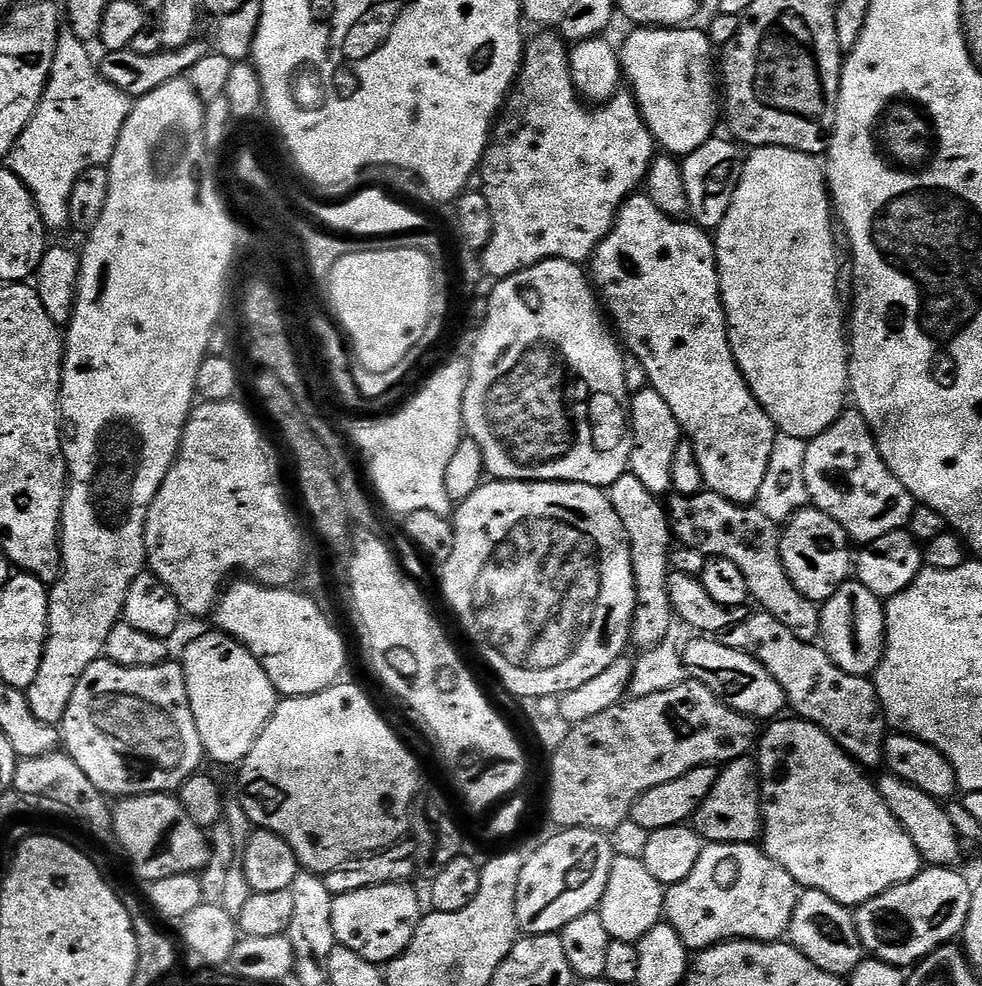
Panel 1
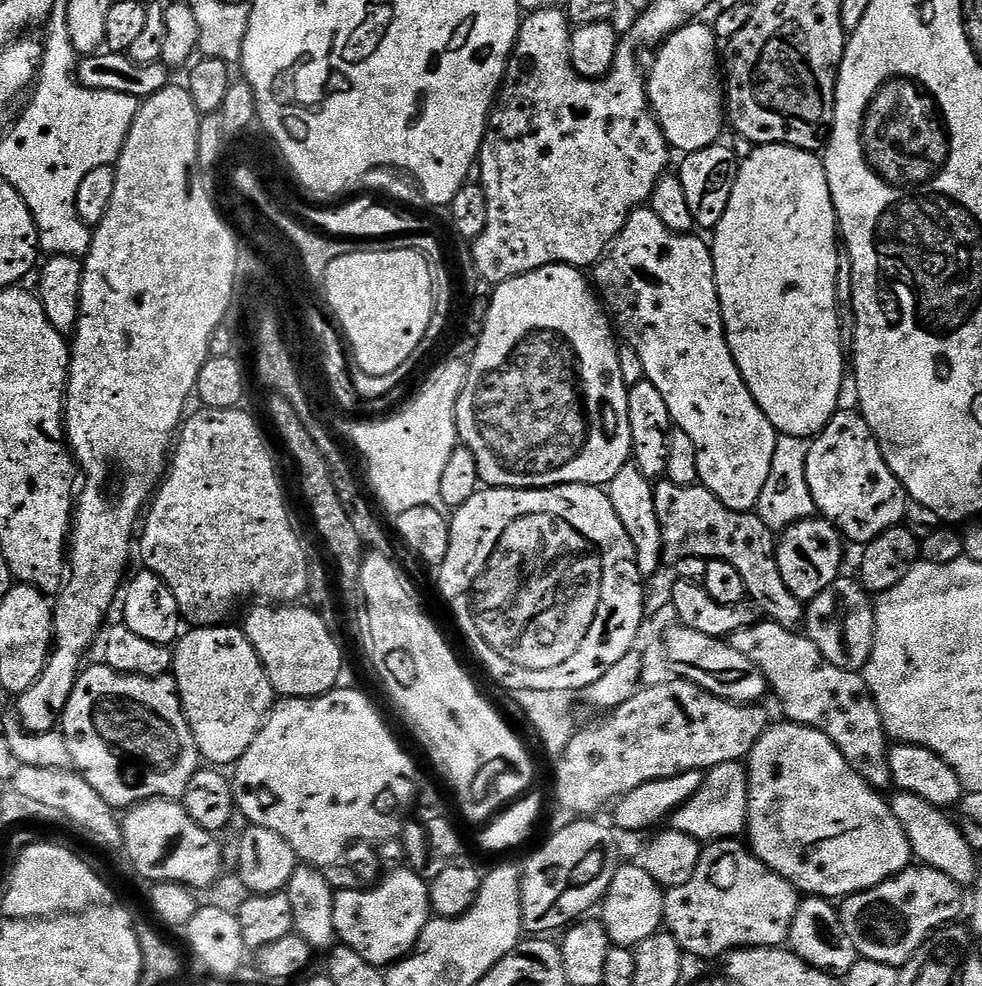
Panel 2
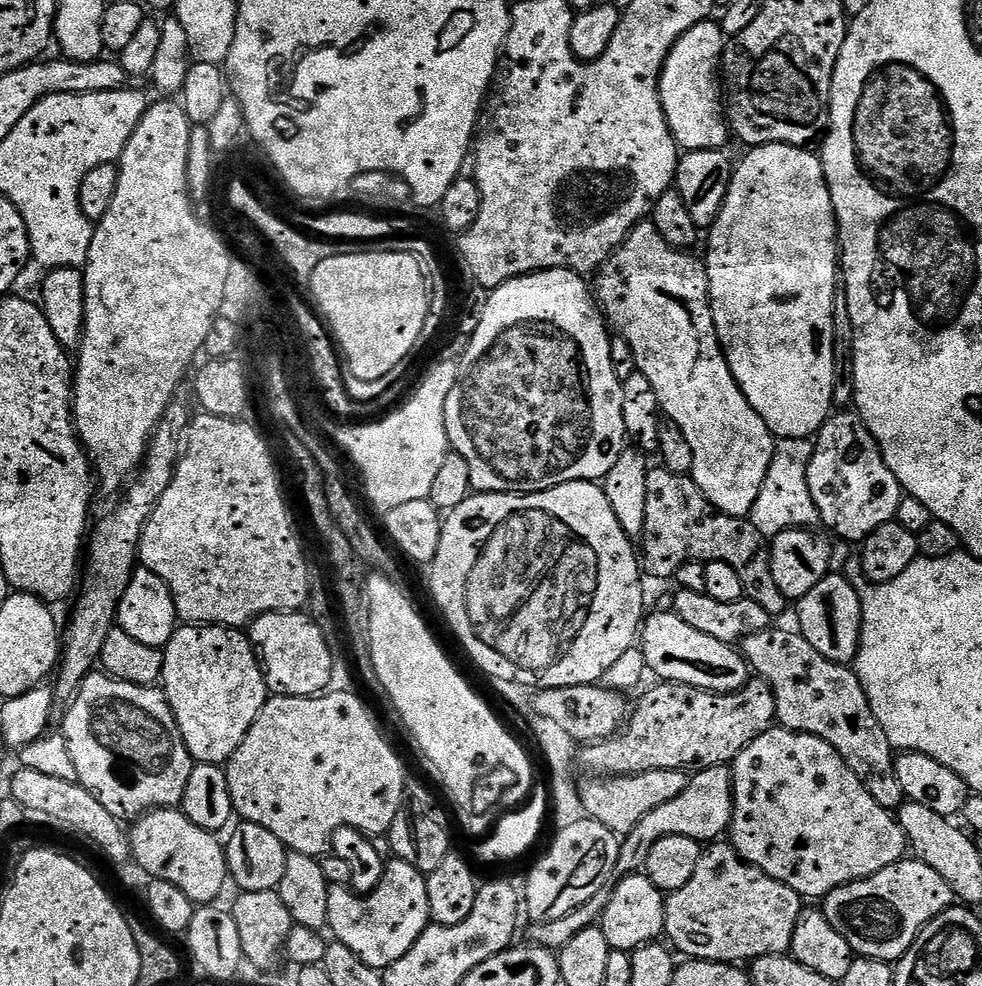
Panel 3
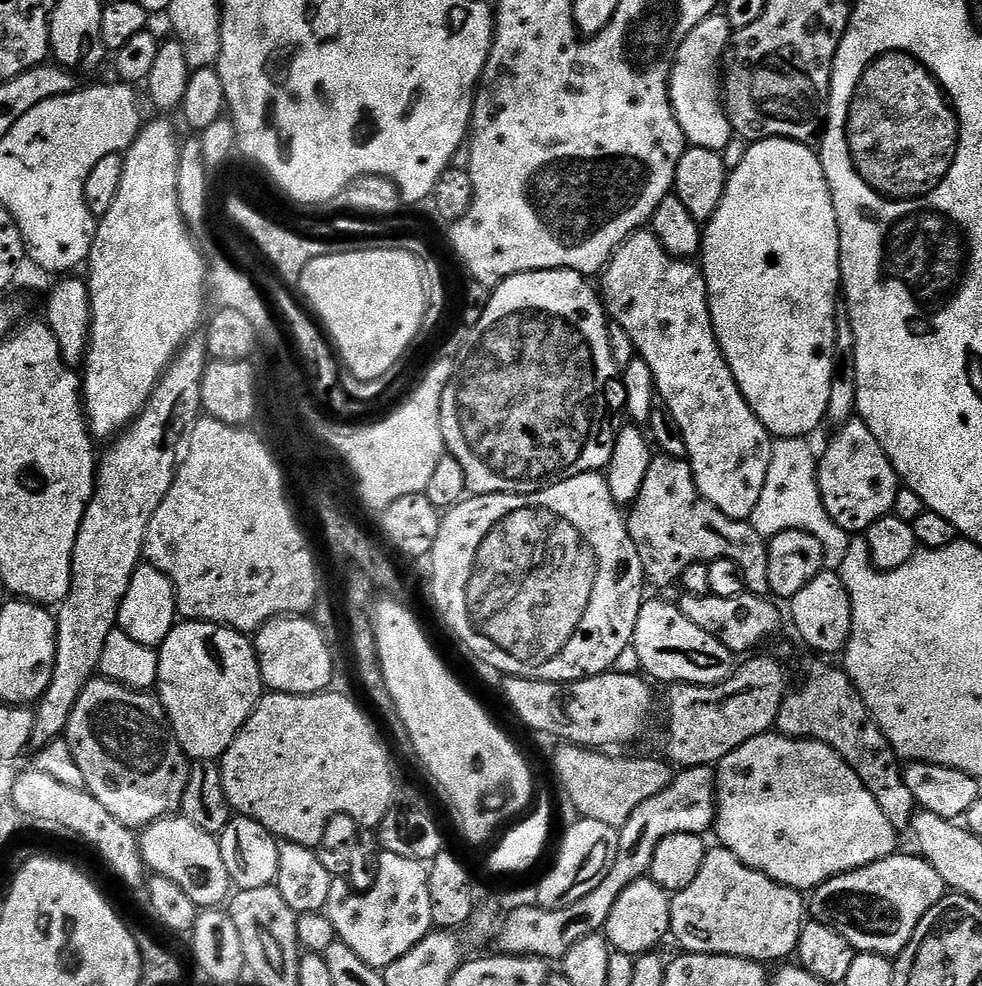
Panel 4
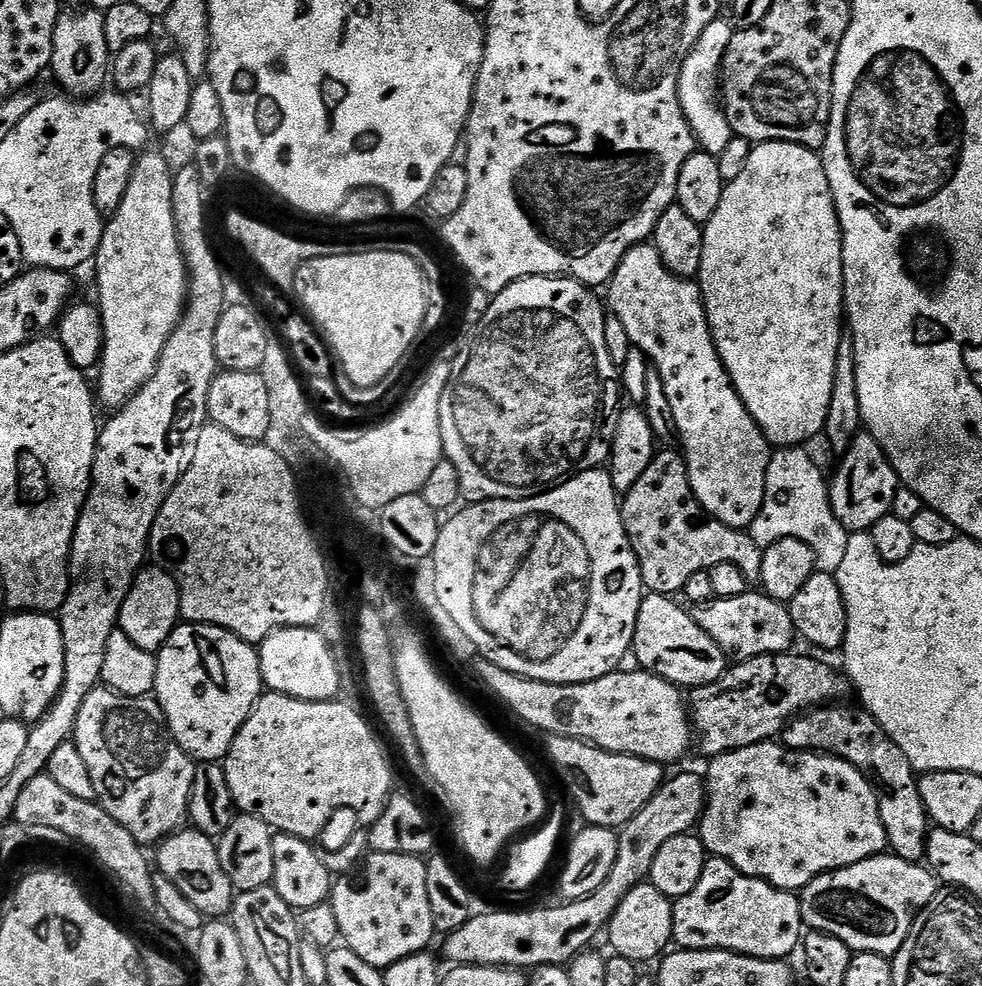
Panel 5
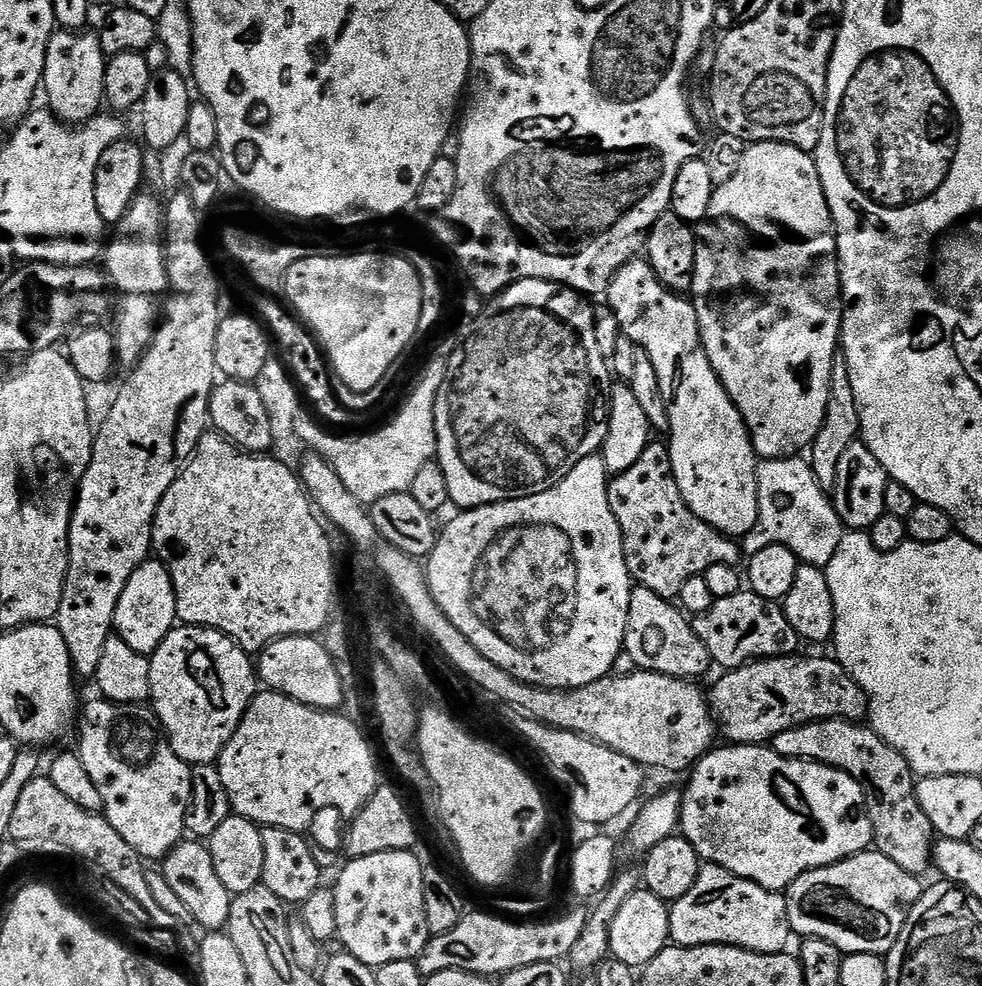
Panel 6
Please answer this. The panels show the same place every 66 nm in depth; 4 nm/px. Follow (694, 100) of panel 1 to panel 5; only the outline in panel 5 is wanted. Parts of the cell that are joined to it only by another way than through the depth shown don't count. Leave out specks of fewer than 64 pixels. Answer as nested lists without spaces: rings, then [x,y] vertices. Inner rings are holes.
[[[727,19],[712,20],[710,26],[702,30],[698,42],[694,42],[680,71],[680,105],[684,111],[684,117],[688,119],[688,124],[696,135],[697,145],[717,158],[723,157],[723,152],[734,143],[732,128],[726,122],[721,101],[718,99],[720,67],[722,58],[726,54],[726,46],[730,46],[733,31],[733,25]]]

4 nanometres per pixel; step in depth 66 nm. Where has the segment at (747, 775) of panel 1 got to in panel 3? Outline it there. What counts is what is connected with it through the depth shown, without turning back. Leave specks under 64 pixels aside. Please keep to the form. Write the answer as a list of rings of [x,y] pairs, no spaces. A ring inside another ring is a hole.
[[[719,764],[713,768],[699,769],[689,779],[686,790],[678,794],[678,798],[670,798],[658,810],[650,810],[634,830],[630,830],[627,836],[620,842],[620,853],[616,863],[615,875],[623,878],[635,876],[641,871],[650,858],[650,850],[658,838],[667,836],[681,836],[682,838],[694,838],[701,842],[716,842],[720,836],[732,827],[732,773],[725,765]]]

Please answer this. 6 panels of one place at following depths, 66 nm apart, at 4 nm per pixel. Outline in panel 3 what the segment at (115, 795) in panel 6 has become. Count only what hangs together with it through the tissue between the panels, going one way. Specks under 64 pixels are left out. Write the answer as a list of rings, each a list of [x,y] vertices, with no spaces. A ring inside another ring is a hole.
[[[96,670],[82,682],[78,694],[73,698],[72,703],[67,705],[65,712],[68,713],[64,716],[62,734],[66,738],[66,746],[70,746],[70,758],[74,761],[77,781],[86,790],[90,790],[90,794],[94,794],[94,798],[98,798],[98,802],[102,802],[102,806],[106,806],[106,810],[110,810],[110,814],[114,814],[117,820],[132,822],[143,816],[145,812],[151,812],[158,808],[176,808],[183,805],[186,782],[190,782],[194,761],[191,754],[186,750],[186,742],[182,742],[182,734],[178,730],[178,722],[174,718],[174,710],[170,710],[168,700],[164,697],[164,693],[159,687],[134,686],[130,682],[116,680],[103,671]]]

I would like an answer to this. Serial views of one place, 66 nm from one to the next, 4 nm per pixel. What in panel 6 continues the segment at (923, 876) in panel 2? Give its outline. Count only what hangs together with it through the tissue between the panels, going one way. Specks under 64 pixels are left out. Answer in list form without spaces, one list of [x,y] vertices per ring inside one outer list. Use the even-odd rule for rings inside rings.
[[[875,850],[859,852],[825,868],[815,868],[802,874],[786,890],[788,921],[797,937],[822,938],[847,955],[874,954],[884,956],[898,942],[911,908],[920,901],[921,877],[906,874],[902,866],[890,862],[886,854]]]

